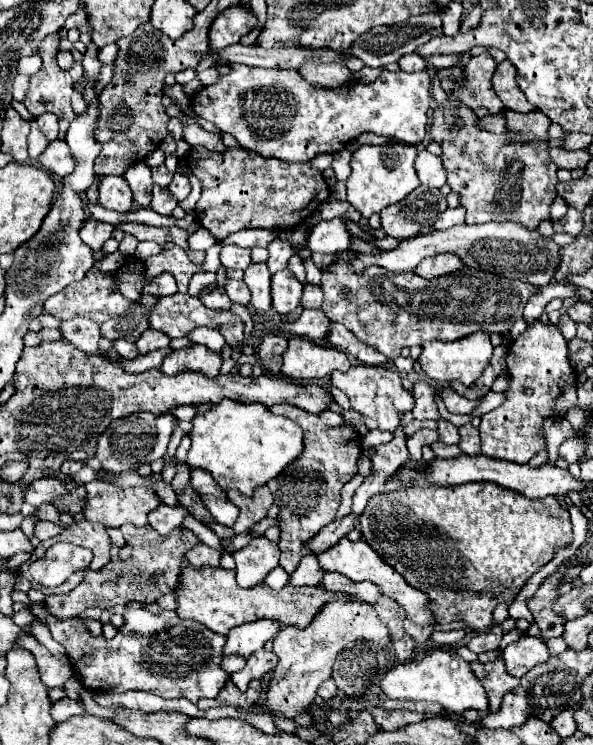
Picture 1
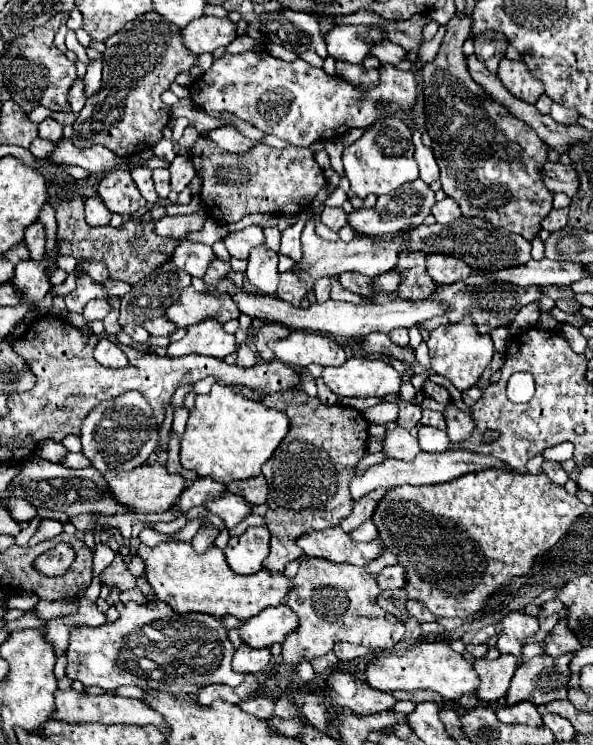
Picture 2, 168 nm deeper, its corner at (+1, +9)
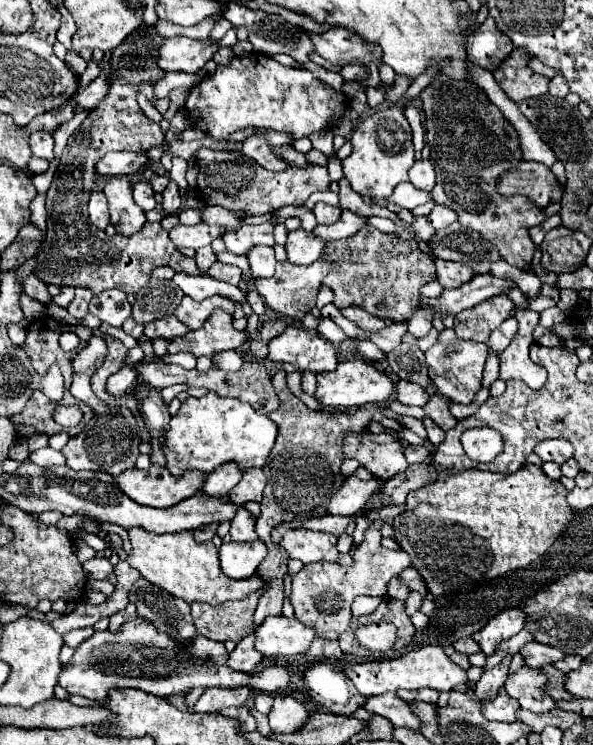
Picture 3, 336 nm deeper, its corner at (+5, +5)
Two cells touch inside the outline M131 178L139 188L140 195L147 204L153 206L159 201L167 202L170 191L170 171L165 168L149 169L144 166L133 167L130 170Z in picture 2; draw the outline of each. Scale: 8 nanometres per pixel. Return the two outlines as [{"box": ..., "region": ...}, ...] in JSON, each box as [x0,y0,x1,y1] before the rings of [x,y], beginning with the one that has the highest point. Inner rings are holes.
[{"box":[130,165,160,206],"region":[[[141,165],[133,167],[132,170],[130,170],[130,174],[133,181],[135,181],[137,188],[139,188],[140,195],[144,197],[147,204],[150,204],[150,206],[157,204],[160,201],[160,198],[155,191],[152,169]]]},{"box":[152,168,170,202],"region":[[[165,168],[153,169],[152,178],[154,182],[155,191],[161,202],[167,202],[170,191],[170,171]]]}]

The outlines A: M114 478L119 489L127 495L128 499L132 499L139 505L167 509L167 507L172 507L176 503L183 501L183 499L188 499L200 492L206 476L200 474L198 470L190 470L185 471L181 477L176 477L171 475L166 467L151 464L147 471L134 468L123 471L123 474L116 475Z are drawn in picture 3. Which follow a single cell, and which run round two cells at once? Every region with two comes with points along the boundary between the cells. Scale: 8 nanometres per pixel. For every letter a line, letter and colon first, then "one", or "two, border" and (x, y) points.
A: one

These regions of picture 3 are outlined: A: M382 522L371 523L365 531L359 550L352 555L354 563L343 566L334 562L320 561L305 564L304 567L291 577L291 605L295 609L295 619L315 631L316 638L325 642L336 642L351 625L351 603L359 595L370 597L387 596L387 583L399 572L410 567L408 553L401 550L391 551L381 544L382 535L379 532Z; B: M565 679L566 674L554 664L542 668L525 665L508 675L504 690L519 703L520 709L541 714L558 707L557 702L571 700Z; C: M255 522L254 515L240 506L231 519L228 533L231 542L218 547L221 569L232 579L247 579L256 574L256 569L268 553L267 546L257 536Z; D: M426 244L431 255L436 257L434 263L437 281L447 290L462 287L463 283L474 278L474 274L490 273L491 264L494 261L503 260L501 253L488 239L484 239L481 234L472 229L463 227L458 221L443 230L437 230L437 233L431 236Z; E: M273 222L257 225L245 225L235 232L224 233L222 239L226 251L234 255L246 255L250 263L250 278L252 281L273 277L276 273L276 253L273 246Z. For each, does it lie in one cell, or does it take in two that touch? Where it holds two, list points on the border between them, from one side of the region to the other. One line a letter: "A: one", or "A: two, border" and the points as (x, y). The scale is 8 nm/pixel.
A: one
B: two, border (542, 668), (547, 678), (544, 690), (556, 702)
C: two, border (258, 538), (244, 541), (231, 540)
D: two, border (435, 258), (464, 263), (474, 273)
E: two, border (272, 247), (264, 244), (255, 245), (246, 255)

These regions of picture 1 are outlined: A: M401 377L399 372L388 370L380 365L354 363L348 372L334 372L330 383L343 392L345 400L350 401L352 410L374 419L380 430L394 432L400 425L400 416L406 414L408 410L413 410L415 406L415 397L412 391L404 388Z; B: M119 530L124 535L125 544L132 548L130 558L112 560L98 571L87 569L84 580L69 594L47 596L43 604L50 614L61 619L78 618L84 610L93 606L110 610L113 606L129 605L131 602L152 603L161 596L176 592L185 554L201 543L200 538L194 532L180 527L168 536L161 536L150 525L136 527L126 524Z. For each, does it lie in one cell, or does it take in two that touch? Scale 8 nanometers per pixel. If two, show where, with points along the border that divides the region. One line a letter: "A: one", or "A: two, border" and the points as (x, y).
A: one
B: one

